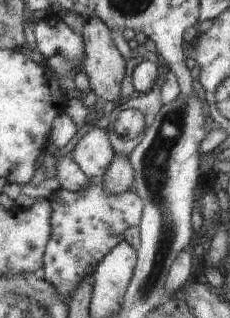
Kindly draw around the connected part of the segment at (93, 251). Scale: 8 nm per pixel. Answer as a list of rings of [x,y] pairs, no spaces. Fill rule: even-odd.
[[[92,178],[89,182],[78,192],[56,189],[49,200],[51,235],[39,274],[56,287],[66,302],[72,298],[81,281],[92,275],[103,258],[125,240],[127,228],[139,226],[143,211],[142,199],[136,193],[128,190],[111,195],[100,183],[93,183]]]

